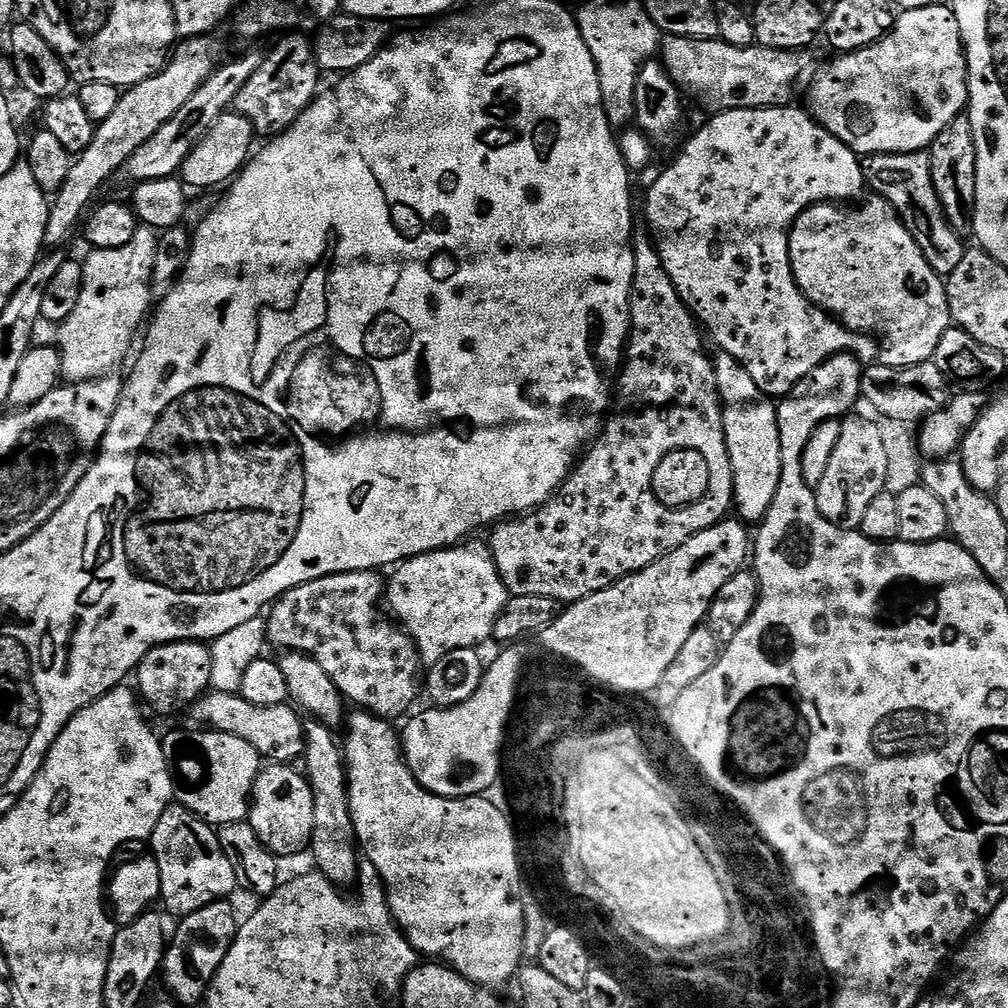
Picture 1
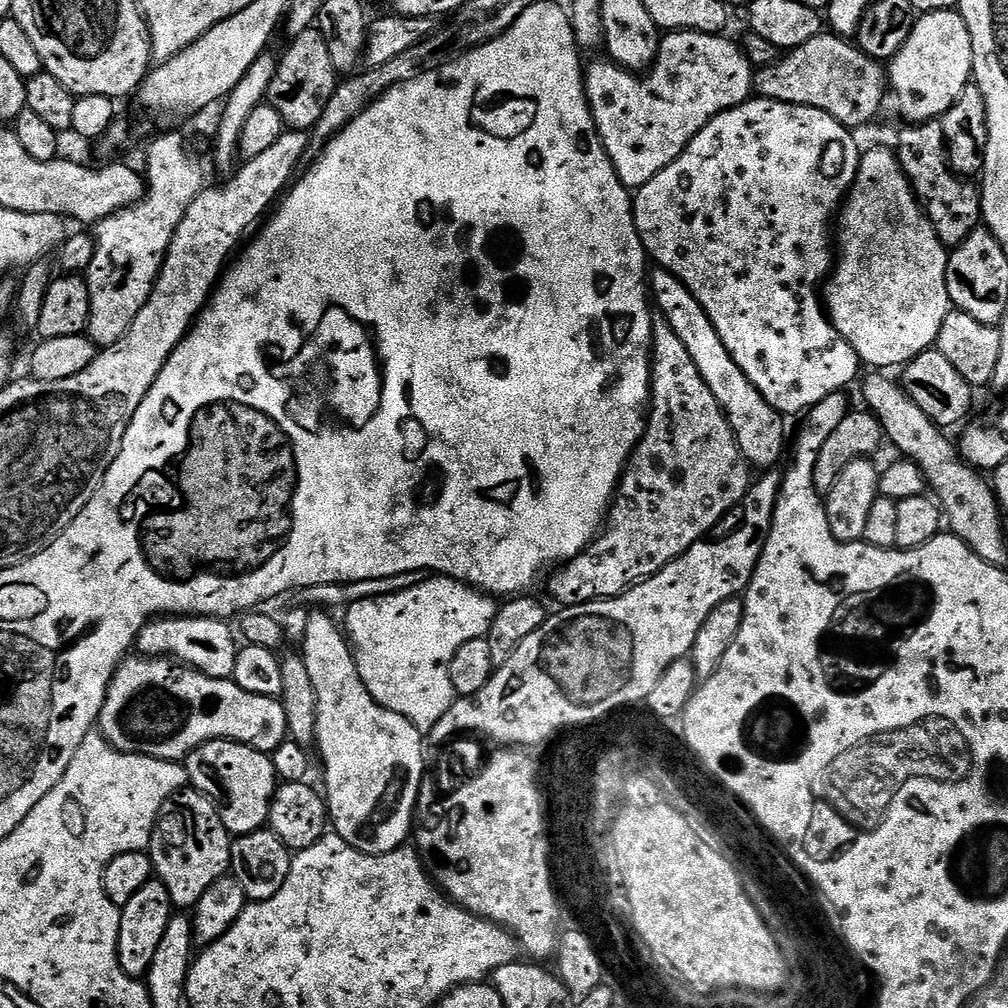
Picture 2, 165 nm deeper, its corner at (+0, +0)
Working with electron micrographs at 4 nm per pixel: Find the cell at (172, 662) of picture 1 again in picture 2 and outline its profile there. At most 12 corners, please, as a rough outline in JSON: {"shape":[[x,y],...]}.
{"shape":[[165,615],[135,647],[227,680],[238,651],[233,625]]}

